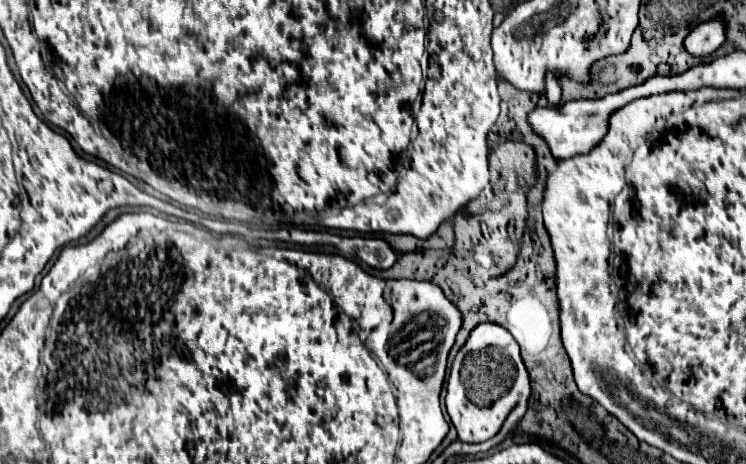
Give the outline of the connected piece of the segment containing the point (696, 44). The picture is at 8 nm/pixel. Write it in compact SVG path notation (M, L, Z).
M712 17L692 29L684 41L684 47L692 55L710 55L726 41L728 23L724 17Z

